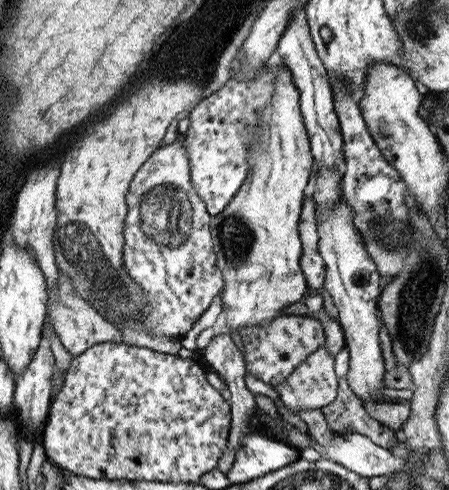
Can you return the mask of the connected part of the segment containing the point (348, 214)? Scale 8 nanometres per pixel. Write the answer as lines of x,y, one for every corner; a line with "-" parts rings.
342,196
331,213
324,211
315,216
319,236
318,252
326,268
322,290
330,294
334,301
332,312
342,327
345,347
350,353
348,384
362,402
376,403
370,392
387,388
383,383
385,366
379,340
381,322
378,318
378,301
382,292
381,276
364,246
361,234
354,226
354,213
351,210
352,207

